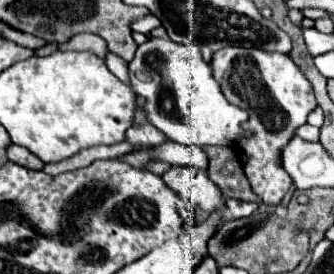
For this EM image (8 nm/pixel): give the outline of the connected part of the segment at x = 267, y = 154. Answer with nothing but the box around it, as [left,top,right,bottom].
[209,47,317,205]

